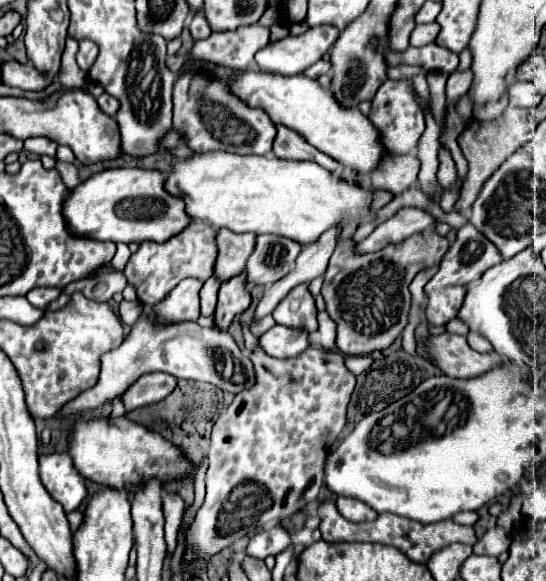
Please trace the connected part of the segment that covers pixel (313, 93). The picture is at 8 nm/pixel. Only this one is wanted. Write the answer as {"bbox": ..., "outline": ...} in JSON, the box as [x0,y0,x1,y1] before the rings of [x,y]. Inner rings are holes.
{"bbox":[226,72,386,176],"outline":[[[238,72],[232,80],[226,82],[230,92],[244,104],[248,104],[250,108],[262,108],[274,124],[282,124],[302,134],[308,144],[332,156],[344,168],[368,176],[376,168],[376,162],[386,154],[380,144],[378,132],[374,130],[370,120],[360,114],[358,108],[342,106],[332,90],[322,88],[316,80],[306,78],[304,74],[282,76],[266,72]]]}

